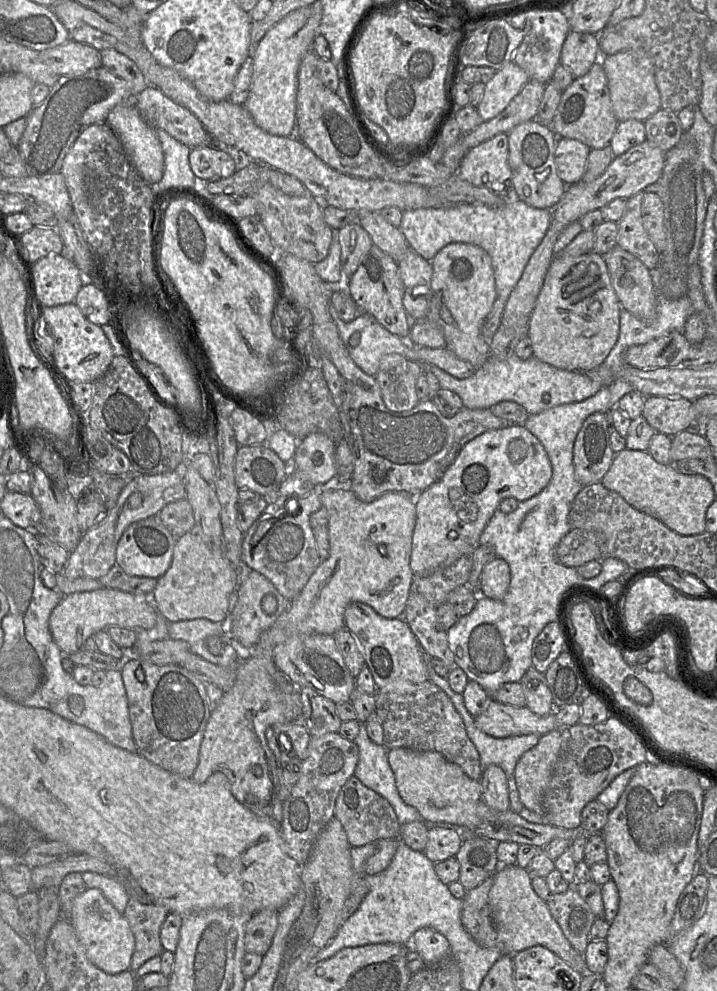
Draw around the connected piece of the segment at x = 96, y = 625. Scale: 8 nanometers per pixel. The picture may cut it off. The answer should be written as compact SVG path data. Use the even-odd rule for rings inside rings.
M102 587L93 591L74 592L63 596L49 617L52 638L66 656L84 647L84 642L100 630L110 626L126 627L133 630L148 630L154 627L160 617L156 608L145 594L132 594L117 589Z

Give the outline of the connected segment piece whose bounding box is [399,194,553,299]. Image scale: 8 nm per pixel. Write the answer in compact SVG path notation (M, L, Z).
M508 194L505 198L504 204L499 207L490 207L481 203L466 203L404 210L399 228L410 248L427 261L433 261L435 256L451 243L466 243L482 248L492 260L497 296L508 299L521 279L531 256L547 234L553 220L553 209L534 208L518 199L514 194Z

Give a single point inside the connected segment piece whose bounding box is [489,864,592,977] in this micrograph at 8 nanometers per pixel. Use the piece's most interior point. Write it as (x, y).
(522, 919)

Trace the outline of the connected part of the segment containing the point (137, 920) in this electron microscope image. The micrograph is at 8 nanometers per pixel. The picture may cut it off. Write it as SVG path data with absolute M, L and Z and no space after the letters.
M129 897L123 915L135 937L131 971L136 971L146 961L164 951L160 941L160 929L168 913L163 906L142 903Z

